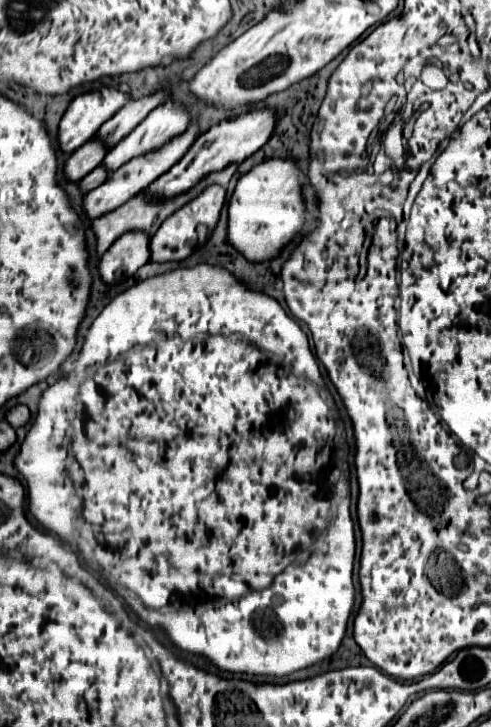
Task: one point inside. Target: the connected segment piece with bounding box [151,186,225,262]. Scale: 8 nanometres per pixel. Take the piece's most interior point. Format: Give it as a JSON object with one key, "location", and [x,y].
{"location":[176,239]}

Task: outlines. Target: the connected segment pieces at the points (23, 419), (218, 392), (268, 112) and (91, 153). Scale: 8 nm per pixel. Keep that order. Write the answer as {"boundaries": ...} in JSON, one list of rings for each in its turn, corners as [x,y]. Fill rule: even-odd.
{"boundaries":[[[[19,404],[19,406],[15,406],[13,410],[7,412],[7,422],[9,422],[13,428],[25,426],[25,424],[29,422],[29,418],[31,418],[31,412],[29,412],[29,408],[27,408],[25,404]]],[[[199,264],[193,268],[177,268],[177,270],[147,278],[127,288],[117,298],[113,298],[113,306],[103,308],[103,312],[95,318],[95,322],[91,324],[87,332],[85,348],[79,354],[75,370],[43,392],[39,400],[39,414],[31,430],[27,432],[27,438],[21,444],[19,454],[15,456],[15,466],[17,470],[21,470],[23,482],[27,482],[31,514],[45,528],[55,530],[63,540],[67,540],[68,545],[75,548],[79,546],[78,552],[84,563],[90,569],[105,574],[107,586],[111,590],[123,590],[123,592],[115,592],[117,596],[121,596],[125,602],[139,602],[135,604],[137,608],[133,606],[133,610],[137,612],[139,606],[143,606],[137,614],[141,620],[145,620],[153,628],[163,628],[167,638],[177,648],[191,654],[201,654],[209,658],[221,670],[279,678],[279,676],[297,672],[301,668],[313,666],[315,662],[337,652],[345,636],[347,620],[349,620],[353,600],[355,600],[353,520],[351,520],[348,504],[343,502],[344,504],[337,506],[343,500],[343,496],[349,494],[349,466],[345,464],[347,446],[337,444],[337,426],[333,418],[333,413],[337,413],[337,409],[329,407],[332,406],[332,402],[332,396],[324,381],[321,380],[318,360],[315,360],[313,356],[305,332],[299,328],[299,324],[293,318],[285,314],[285,310],[281,308],[277,300],[269,298],[267,294],[247,290],[245,284],[241,284],[233,274],[229,274],[227,270],[219,266]],[[335,474],[345,476],[345,482],[337,482],[333,478]],[[71,480],[73,480],[75,498],[79,498],[79,508],[75,508]],[[305,550],[311,550],[309,560],[305,560],[302,567],[289,566],[289,558],[293,564],[295,556]],[[167,604],[173,604],[175,610],[165,610],[165,614],[161,614],[159,608]]],[[[261,108],[261,110],[251,110],[251,112],[243,112],[239,116],[233,116],[229,120],[223,120],[215,126],[211,126],[207,132],[203,132],[195,144],[189,148],[189,152],[181,158],[181,162],[177,162],[169,172],[165,172],[163,176],[159,176],[149,188],[147,192],[153,196],[157,194],[159,198],[173,198],[175,194],[187,192],[191,186],[195,186],[205,174],[209,172],[217,172],[223,170],[225,166],[237,162],[241,164],[247,156],[251,156],[253,152],[257,152],[273,134],[275,130],[275,122],[277,122],[277,112],[271,108]]],[[[91,138],[89,142],[85,142],[85,146],[77,148],[71,158],[65,164],[65,174],[69,180],[79,182],[81,178],[85,178],[93,168],[97,168],[105,154],[107,154],[107,144],[99,138]]]]}

